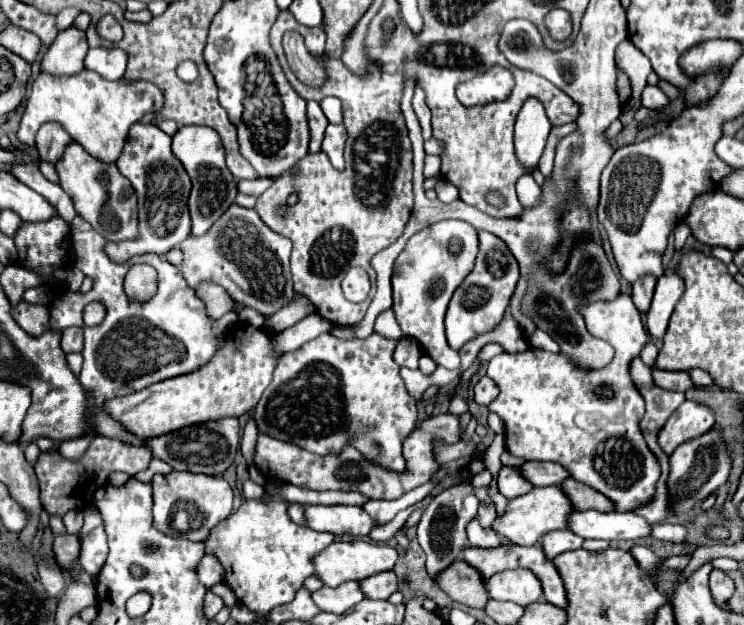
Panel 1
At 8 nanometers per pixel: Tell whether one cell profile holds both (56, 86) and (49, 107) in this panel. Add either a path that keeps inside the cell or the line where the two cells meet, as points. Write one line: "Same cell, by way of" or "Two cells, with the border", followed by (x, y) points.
Same cell, by way of (49, 105)

